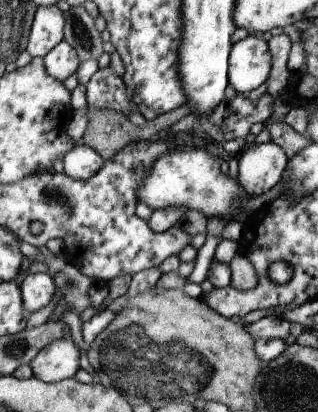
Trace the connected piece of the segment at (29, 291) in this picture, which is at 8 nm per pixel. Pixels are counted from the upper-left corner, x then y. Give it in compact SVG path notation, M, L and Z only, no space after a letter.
M28 274L19 286L23 310L29 314L41 310L45 304L49 304L55 290L56 287L47 274Z

